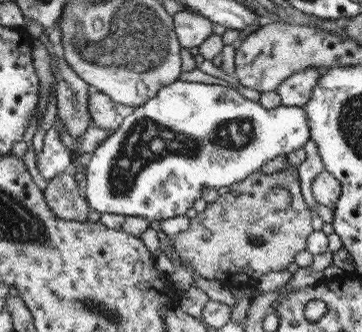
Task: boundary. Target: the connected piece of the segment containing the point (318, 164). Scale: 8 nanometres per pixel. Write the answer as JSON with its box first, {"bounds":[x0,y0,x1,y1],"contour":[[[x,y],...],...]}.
{"bounds":[297,139,324,211],"contour":[[[310,139],[303,147],[306,151],[305,161],[297,167],[298,177],[300,179],[300,187],[305,203],[310,207],[311,211],[316,209],[318,201],[314,198],[312,192],[313,181],[324,170],[324,165],[320,155],[318,154],[315,142]]]}

